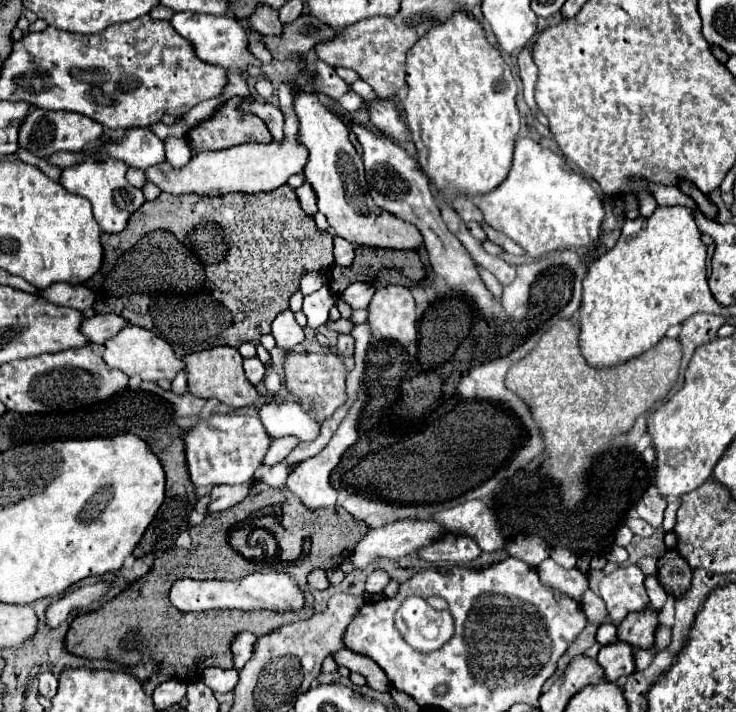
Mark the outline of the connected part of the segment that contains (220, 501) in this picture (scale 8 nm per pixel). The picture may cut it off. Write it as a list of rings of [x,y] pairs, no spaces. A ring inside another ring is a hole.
[[[243,483],[243,485],[217,485],[211,491],[211,501],[207,505],[207,513],[217,513],[217,511],[225,511],[231,509],[233,505],[241,503],[245,499],[245,495],[249,493],[253,483]]]

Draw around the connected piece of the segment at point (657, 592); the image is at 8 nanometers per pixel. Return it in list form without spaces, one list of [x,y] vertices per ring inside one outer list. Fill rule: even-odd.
[[[655,575],[647,577],[647,579],[645,579],[645,587],[647,587],[647,595],[649,595],[649,599],[651,599],[651,605],[649,605],[649,607],[651,607],[653,611],[661,611],[663,605],[665,605],[665,601],[667,601],[667,593],[665,593],[665,589],[659,585],[657,577],[655,577]]]

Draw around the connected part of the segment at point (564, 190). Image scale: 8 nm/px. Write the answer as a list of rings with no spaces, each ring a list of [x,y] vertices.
[[[529,137],[515,141],[513,167],[507,179],[495,191],[479,197],[477,205],[483,211],[485,221],[493,229],[517,241],[531,257],[541,257],[557,249],[583,249],[583,247],[593,245],[601,233],[601,225],[605,219],[603,199],[595,193],[591,183],[583,175],[575,173],[563,157],[559,157],[551,149],[541,147],[537,141]]]

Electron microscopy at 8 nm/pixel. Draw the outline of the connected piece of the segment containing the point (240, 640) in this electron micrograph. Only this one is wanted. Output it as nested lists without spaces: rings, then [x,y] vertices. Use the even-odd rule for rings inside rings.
[[[241,631],[237,633],[237,637],[233,639],[231,645],[231,653],[233,653],[233,661],[235,661],[235,669],[241,671],[243,665],[251,659],[253,655],[253,645],[255,645],[255,635],[249,631]]]

